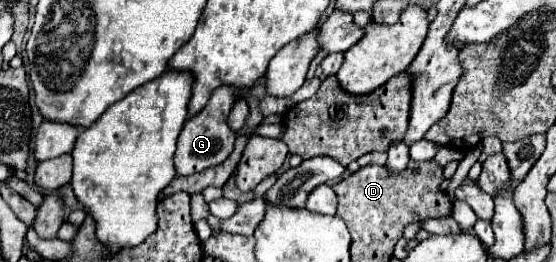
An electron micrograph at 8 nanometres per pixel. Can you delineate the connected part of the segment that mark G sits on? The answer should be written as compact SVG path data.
M220 86L218 90L212 92L204 110L184 124L178 136L178 148L174 154L174 168L178 176L188 176L194 172L202 172L210 166L218 166L232 154L236 132L230 130L230 126L226 124L226 118L234 102L236 102L236 90L230 86Z

